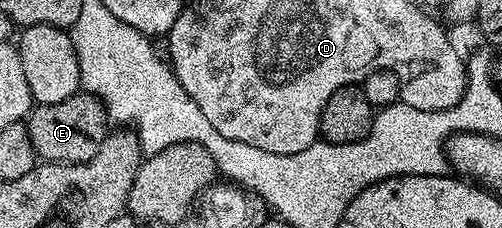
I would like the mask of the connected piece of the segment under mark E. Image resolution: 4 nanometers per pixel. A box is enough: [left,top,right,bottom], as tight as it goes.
[26,92,106,162]

